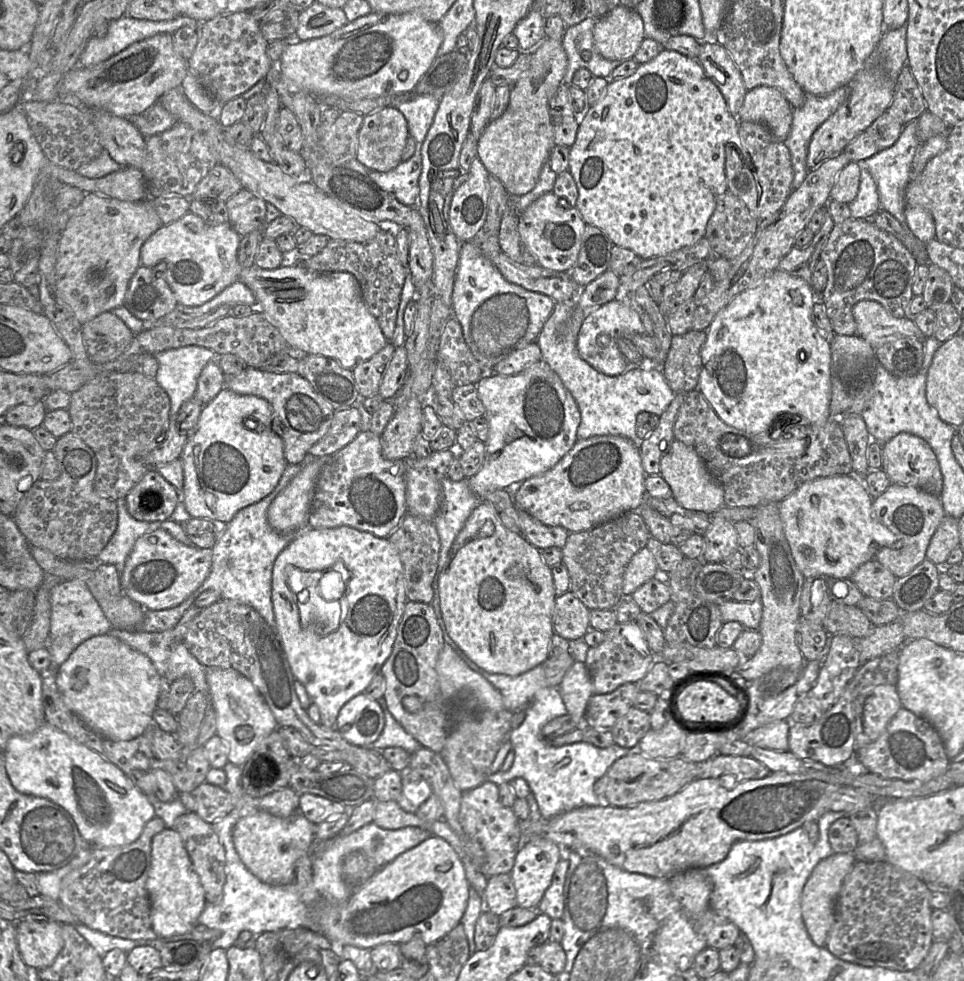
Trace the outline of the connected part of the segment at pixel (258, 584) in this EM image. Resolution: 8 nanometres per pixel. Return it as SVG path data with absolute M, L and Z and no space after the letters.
M307 453L299 464L292 464L290 468L285 468L276 487L273 491L259 502L249 505L239 510L235 516L226 524L217 526L216 542L211 548L212 550L212 567L210 573L204 583L197 590L198 595L203 591L212 589L217 591L221 599L231 599L251 606L255 609L267 622L269 626L275 628L275 618L271 600L272 592L272 569L274 561L281 551L295 538L302 533L293 531L288 533L279 533L275 531L269 524L267 519L267 510L273 499L289 484L293 477L308 463L313 461L315 456Z

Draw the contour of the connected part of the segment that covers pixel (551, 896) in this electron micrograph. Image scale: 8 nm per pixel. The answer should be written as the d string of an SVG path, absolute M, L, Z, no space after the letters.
M561 858L555 868L551 884L546 889L537 908L551 919L562 919L564 911L564 883L569 867L567 858Z

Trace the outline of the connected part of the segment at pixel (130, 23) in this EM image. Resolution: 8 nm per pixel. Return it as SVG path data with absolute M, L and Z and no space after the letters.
M124 15L109 21L108 32L103 38L91 38L79 58L84 67L99 64L118 54L131 44L156 34L173 34L183 26L196 26L199 22L185 15L164 21L136 19Z

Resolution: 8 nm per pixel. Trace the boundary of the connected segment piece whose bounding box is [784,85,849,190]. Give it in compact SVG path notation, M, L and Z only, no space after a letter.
M848 85L824 96L806 94L803 106L793 109L791 129L784 141L793 167L792 190L802 184L809 172L806 160L813 133L845 102L848 95Z

